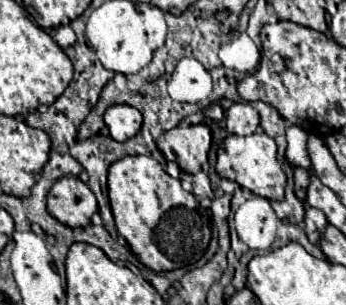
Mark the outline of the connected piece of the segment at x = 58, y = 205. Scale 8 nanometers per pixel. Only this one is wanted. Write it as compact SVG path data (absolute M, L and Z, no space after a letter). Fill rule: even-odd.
M61 177L47 195L47 211L71 229L87 227L91 215L97 213L97 199L79 177Z

